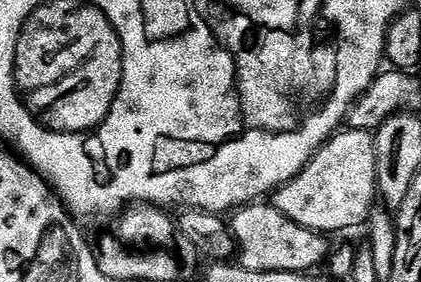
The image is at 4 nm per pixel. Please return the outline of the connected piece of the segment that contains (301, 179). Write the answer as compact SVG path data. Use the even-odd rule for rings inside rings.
M341 129L318 148L312 160L289 183L274 192L274 205L290 221L311 231L348 231L367 224L378 199L376 136L370 131Z

